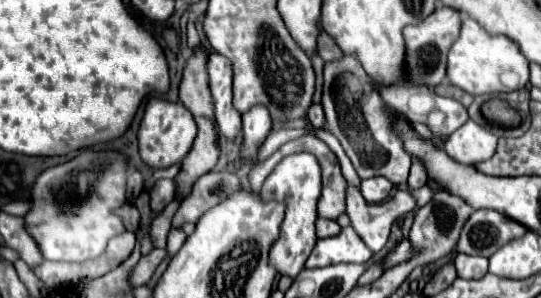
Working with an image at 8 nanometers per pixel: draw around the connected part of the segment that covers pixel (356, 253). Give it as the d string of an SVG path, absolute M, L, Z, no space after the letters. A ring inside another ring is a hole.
M346 226L340 230L340 234L316 242L310 258L306 260L306 268L320 268L340 262L368 262L372 254L374 252L364 244L356 230Z

